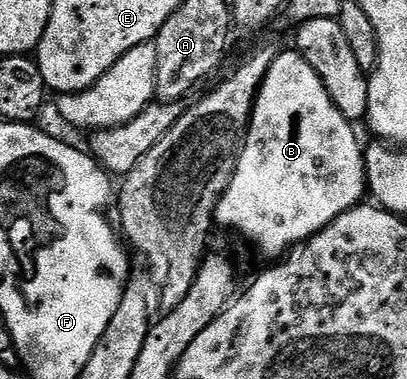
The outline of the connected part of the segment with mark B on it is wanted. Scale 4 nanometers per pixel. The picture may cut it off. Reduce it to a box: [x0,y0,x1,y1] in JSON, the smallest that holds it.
[216,50,367,261]

